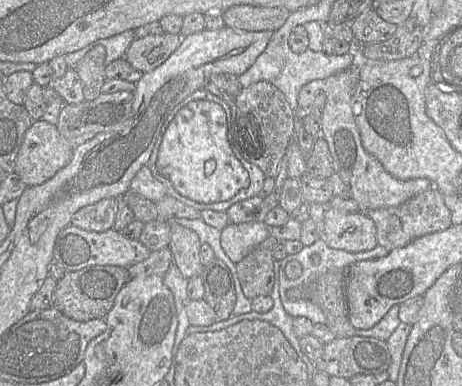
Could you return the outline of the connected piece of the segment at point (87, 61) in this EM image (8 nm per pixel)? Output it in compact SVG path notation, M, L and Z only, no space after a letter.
M99 45L90 50L77 64L76 72L83 84L86 101L93 101L101 95L105 78L106 49Z

